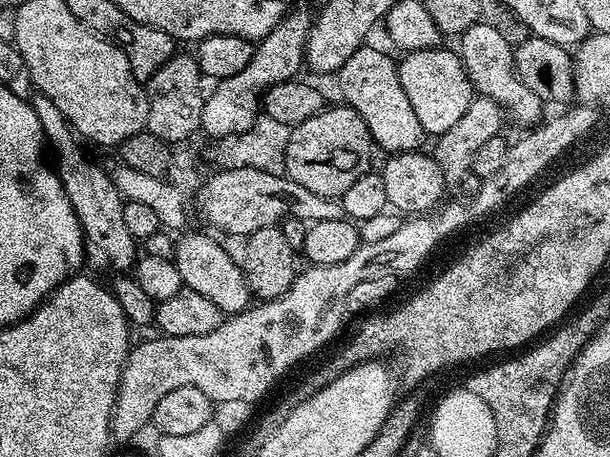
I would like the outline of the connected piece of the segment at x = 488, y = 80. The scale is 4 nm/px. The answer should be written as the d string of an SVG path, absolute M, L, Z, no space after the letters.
M481 22L470 26L470 30L466 30L458 37L458 44L460 44L458 55L464 63L468 80L479 95L493 100L511 123L513 120L516 124L532 126L541 119L542 101L534 90L530 90L530 86L520 81L512 57L513 43L509 43L494 25Z

